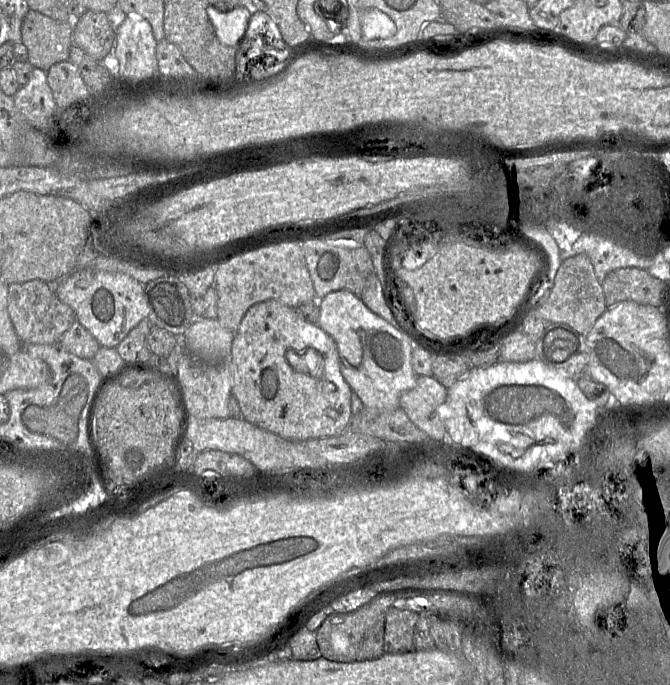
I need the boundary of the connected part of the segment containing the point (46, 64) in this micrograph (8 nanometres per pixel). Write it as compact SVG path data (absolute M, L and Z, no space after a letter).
M30 9L21 26L21 43L27 48L28 62L47 72L55 63L68 60L72 32L73 21L58 22Z

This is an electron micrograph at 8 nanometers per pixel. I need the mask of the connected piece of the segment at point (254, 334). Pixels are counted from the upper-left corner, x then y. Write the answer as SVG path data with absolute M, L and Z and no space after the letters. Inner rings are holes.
M269 299L255 303L245 313L241 323L235 332L232 342L231 356L229 358L229 371L231 374L232 395L236 398L240 410L241 417L246 421L253 423L265 430L273 432L280 437L290 441L306 441L308 439L316 439L323 437L336 436L343 433L349 426L352 419L351 396L352 388L344 379L340 369L340 357L335 340L327 332L325 332L317 323L306 321L297 308L281 303L275 299ZM294 350L297 352L293 363L289 363L286 358L286 352Z

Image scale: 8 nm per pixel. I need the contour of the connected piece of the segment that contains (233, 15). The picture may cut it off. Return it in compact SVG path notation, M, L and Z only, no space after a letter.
M214 6L206 8L206 14L221 44L235 46L244 38L251 13L245 7L235 7L221 12Z

